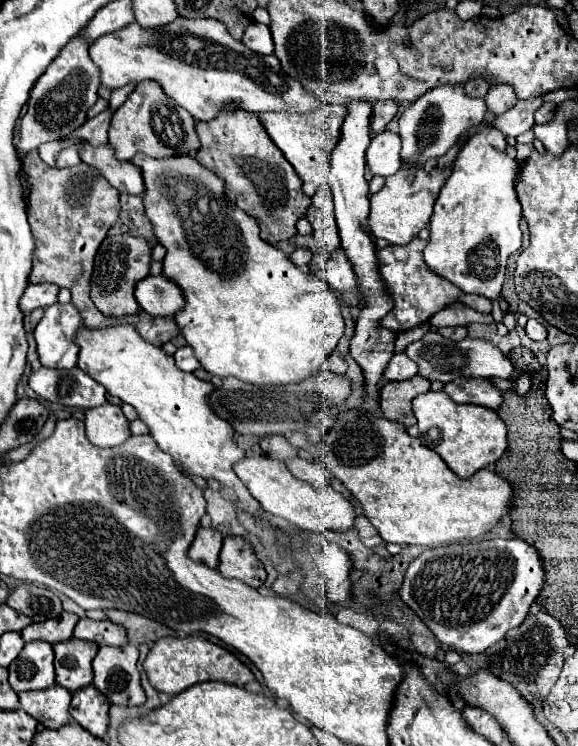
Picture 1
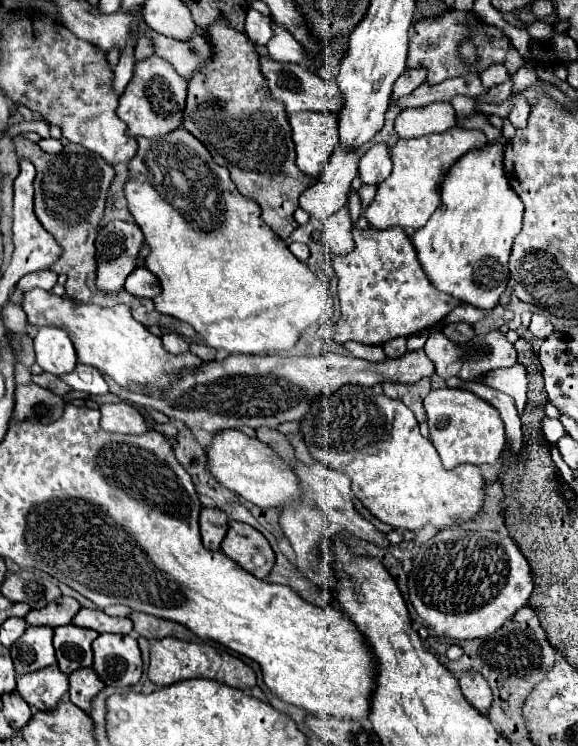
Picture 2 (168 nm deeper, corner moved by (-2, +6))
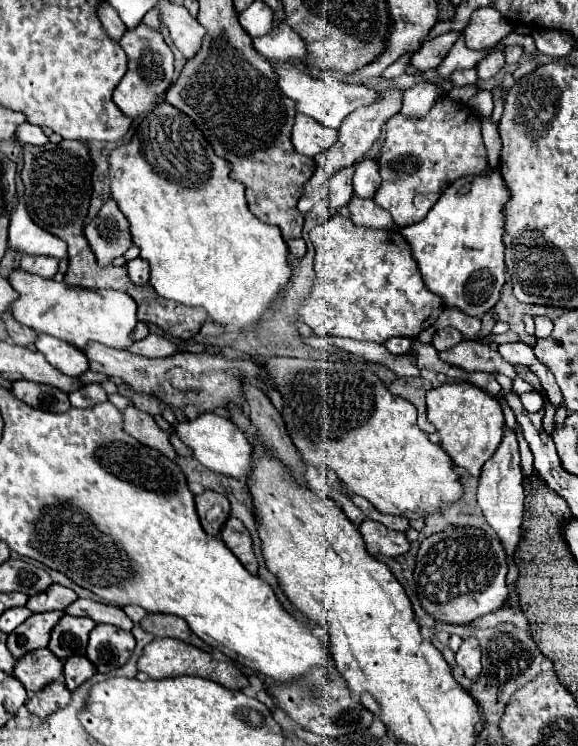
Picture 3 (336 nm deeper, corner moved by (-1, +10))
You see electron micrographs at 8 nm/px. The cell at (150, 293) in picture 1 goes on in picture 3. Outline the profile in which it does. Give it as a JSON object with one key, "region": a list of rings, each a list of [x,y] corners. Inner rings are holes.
{"region":[[[134,258],[126,264],[128,268],[128,274],[130,274],[130,280],[136,282],[136,284],[148,284],[148,278],[150,278],[150,266],[146,260],[142,258]]]}

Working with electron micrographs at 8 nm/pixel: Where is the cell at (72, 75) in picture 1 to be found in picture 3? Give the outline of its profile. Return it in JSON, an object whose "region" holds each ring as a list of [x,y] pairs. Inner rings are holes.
{"region":[[[24,200],[18,202],[10,220],[10,244],[16,252],[26,252],[32,256],[54,256],[59,260],[68,256],[66,242],[38,228],[26,212]]]}

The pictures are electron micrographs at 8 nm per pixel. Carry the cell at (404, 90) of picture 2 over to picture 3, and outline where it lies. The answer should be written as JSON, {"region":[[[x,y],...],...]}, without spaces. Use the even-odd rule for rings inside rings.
{"region":[[[448,32],[448,34],[440,34],[430,38],[428,42],[422,44],[422,48],[412,56],[412,66],[418,70],[428,70],[428,68],[436,68],[444,56],[450,52],[450,48],[454,46],[454,42],[460,38],[462,32]]]}

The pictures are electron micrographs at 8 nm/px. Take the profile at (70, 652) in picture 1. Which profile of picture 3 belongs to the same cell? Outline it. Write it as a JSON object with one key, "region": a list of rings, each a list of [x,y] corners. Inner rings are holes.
{"region":[[[64,614],[52,630],[48,648],[60,660],[66,660],[68,656],[74,656],[74,654],[86,654],[88,634],[94,626],[96,622],[92,618],[76,618],[76,616]]]}

